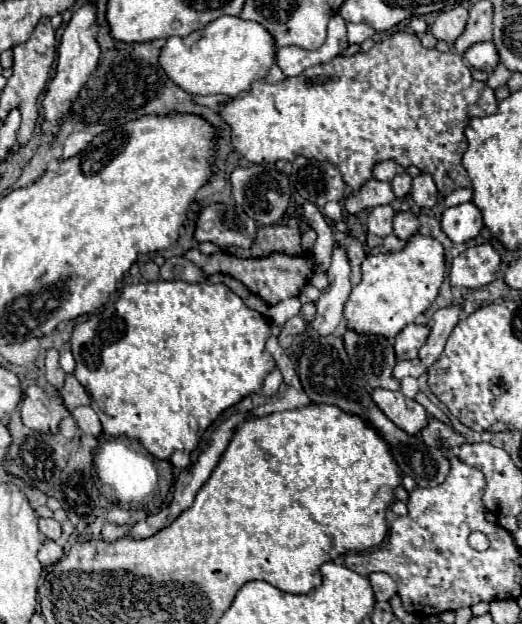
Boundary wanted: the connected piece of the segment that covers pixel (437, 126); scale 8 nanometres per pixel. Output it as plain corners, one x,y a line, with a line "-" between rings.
394,33
390,37
386,37
384,41
376,43
368,53
356,53
352,57
336,57
328,63
320,63
320,65
314,65
314,67
308,67
304,69
298,77
288,77
284,79
282,83
276,83
276,85
270,85
266,81
256,81
252,83
250,91
226,101
224,105
220,105
218,113
222,117
222,121
226,121
230,125
230,143
234,147
236,153
240,153
244,159
248,159
250,163
276,163
280,159
284,161
294,161
298,155
306,157
306,159
316,159
316,161
328,161
332,165
336,165
346,181
346,185
350,185
352,189
358,189
362,183
366,183
370,177
372,177
372,169
374,169
374,163
382,163
382,161
396,161
398,165
402,165
404,169
414,165
418,167
420,171
426,171
434,177
434,183
438,187
438,197
440,201
450,195
454,191
454,185
456,189
460,187
470,187
470,177
466,173
466,169
462,167
462,155
464,151
468,149
468,141
466,141
466,135
464,135
464,129
466,125
470,123
472,117
486,117
486,115
492,115
494,111
498,109
498,101
494,97
494,91
484,83
484,81
474,81
472,75
470,75
470,69
462,63
462,57
452,53
452,51
446,51
446,53
440,53
436,49
424,49
420,45
420,39
416,35
408,35
408,33

